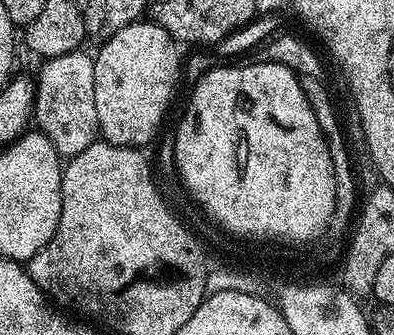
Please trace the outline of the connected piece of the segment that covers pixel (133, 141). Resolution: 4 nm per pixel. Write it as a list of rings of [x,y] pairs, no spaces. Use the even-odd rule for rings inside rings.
[[[142,18],[133,24],[123,26],[110,40],[104,41],[101,48],[92,57],[95,72],[95,109],[98,114],[100,139],[115,146],[141,148],[151,145],[158,139],[165,120],[165,111],[173,100],[173,91],[177,88],[177,76],[183,72],[183,56],[177,53],[178,41],[173,39],[166,28],[152,19]]]

